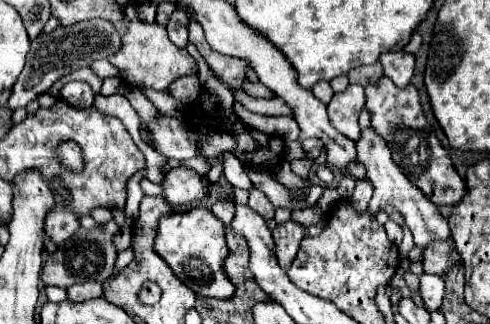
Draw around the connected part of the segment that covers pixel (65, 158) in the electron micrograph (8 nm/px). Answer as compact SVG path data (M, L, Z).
M68 141L68 143L62 143L58 147L58 153L60 153L60 159L62 163L70 169L70 171L82 171L82 165L84 165L84 159L80 155L80 149L76 143Z

